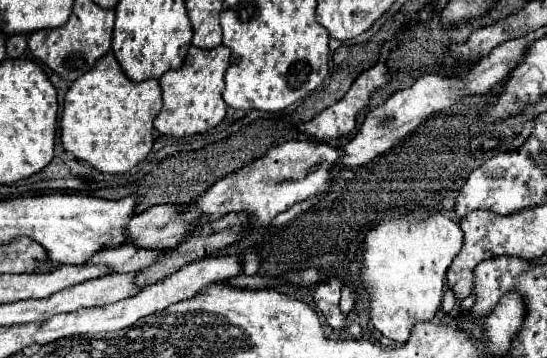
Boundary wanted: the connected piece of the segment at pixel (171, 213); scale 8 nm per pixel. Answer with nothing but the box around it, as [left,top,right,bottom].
[126,205,198,249]

